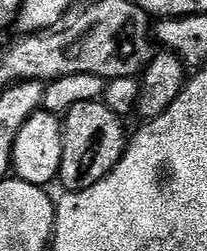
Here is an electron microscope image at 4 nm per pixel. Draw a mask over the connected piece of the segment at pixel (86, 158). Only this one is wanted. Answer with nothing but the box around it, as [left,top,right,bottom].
[58,100,128,193]

